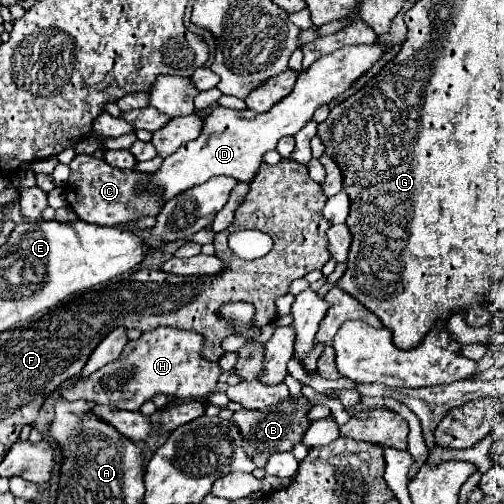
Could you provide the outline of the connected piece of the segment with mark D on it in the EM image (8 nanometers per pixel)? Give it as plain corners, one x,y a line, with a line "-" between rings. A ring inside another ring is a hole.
380,41
372,45
352,45
352,47
336,49
332,55
318,59
316,63
312,63
308,71
300,73
292,93
284,97
280,103
276,103
272,111
262,115
250,109
242,113
234,109
224,109
224,107
212,109
200,137
194,141
188,141
174,155
166,157
162,167
156,173
152,173
152,183
156,183
160,191
164,191
162,197
166,201
194,185
208,181
214,175
228,175
238,181
250,183
262,163
262,155
270,149
276,149
276,143
280,141
280,137
296,135
312,119
318,107
328,105
332,99
340,97
362,75
366,75
372,69
372,65
388,51
390,51
390,45

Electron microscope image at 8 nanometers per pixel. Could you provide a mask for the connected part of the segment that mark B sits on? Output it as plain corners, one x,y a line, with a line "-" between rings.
288,397
284,403
278,403
276,407
266,407
266,409
240,409
232,415
232,423
240,427
240,435
244,439
244,451
248,451
250,459
254,459
256,467
264,467
270,455
280,453
280,451
292,451
294,445
298,445
304,437
304,433
310,427
308,411
310,407
316,405
306,397

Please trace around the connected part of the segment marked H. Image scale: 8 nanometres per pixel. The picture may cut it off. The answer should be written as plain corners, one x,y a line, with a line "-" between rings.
158,327
154,331
142,333
140,339
130,341
114,363
108,363
104,369
98,369
92,375
80,381
76,379
68,387
62,387
60,395
66,401
84,399
90,403
114,405
126,411
138,411
140,405
152,399
156,393
180,399
204,399
210,393
214,393
222,371
218,363
200,357
202,345
204,345
202,335
194,331

